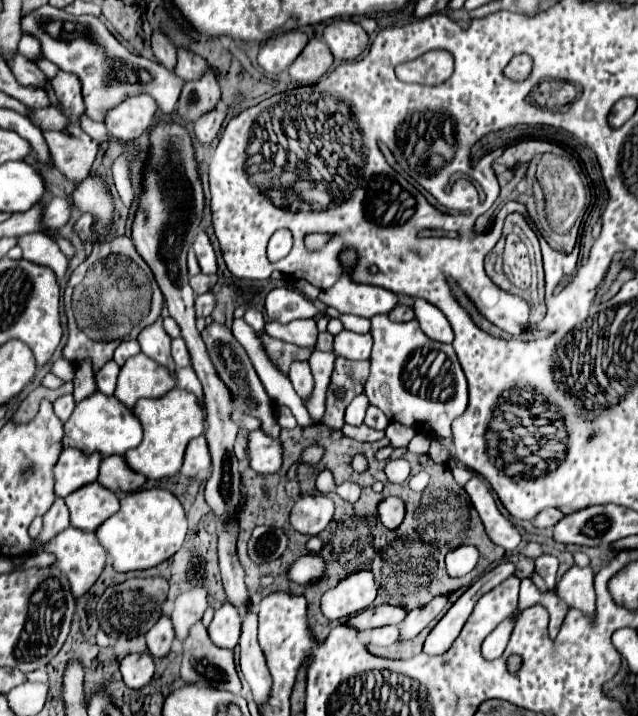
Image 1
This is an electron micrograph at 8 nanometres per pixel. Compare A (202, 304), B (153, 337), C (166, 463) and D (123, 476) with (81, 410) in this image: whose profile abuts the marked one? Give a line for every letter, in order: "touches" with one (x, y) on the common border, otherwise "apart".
A: apart
B: apart
C: touches (142, 431)
D: touches (113, 454)

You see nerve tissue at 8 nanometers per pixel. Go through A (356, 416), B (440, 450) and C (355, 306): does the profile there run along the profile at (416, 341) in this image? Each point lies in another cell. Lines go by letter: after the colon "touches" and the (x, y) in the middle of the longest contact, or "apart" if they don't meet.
A: touches (367, 398)
B: touches (442, 437)
C: touches (378, 314)

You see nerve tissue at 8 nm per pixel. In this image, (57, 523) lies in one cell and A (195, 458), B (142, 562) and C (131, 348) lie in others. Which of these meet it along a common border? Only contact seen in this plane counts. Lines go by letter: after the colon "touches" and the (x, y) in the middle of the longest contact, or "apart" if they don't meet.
A: apart
B: apart
C: apart

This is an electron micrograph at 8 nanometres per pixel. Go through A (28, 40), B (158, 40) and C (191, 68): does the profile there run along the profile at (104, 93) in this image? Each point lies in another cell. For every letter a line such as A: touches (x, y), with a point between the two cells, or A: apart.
A: touches (38, 41)
B: touches (164, 66)
C: touches (179, 77)

